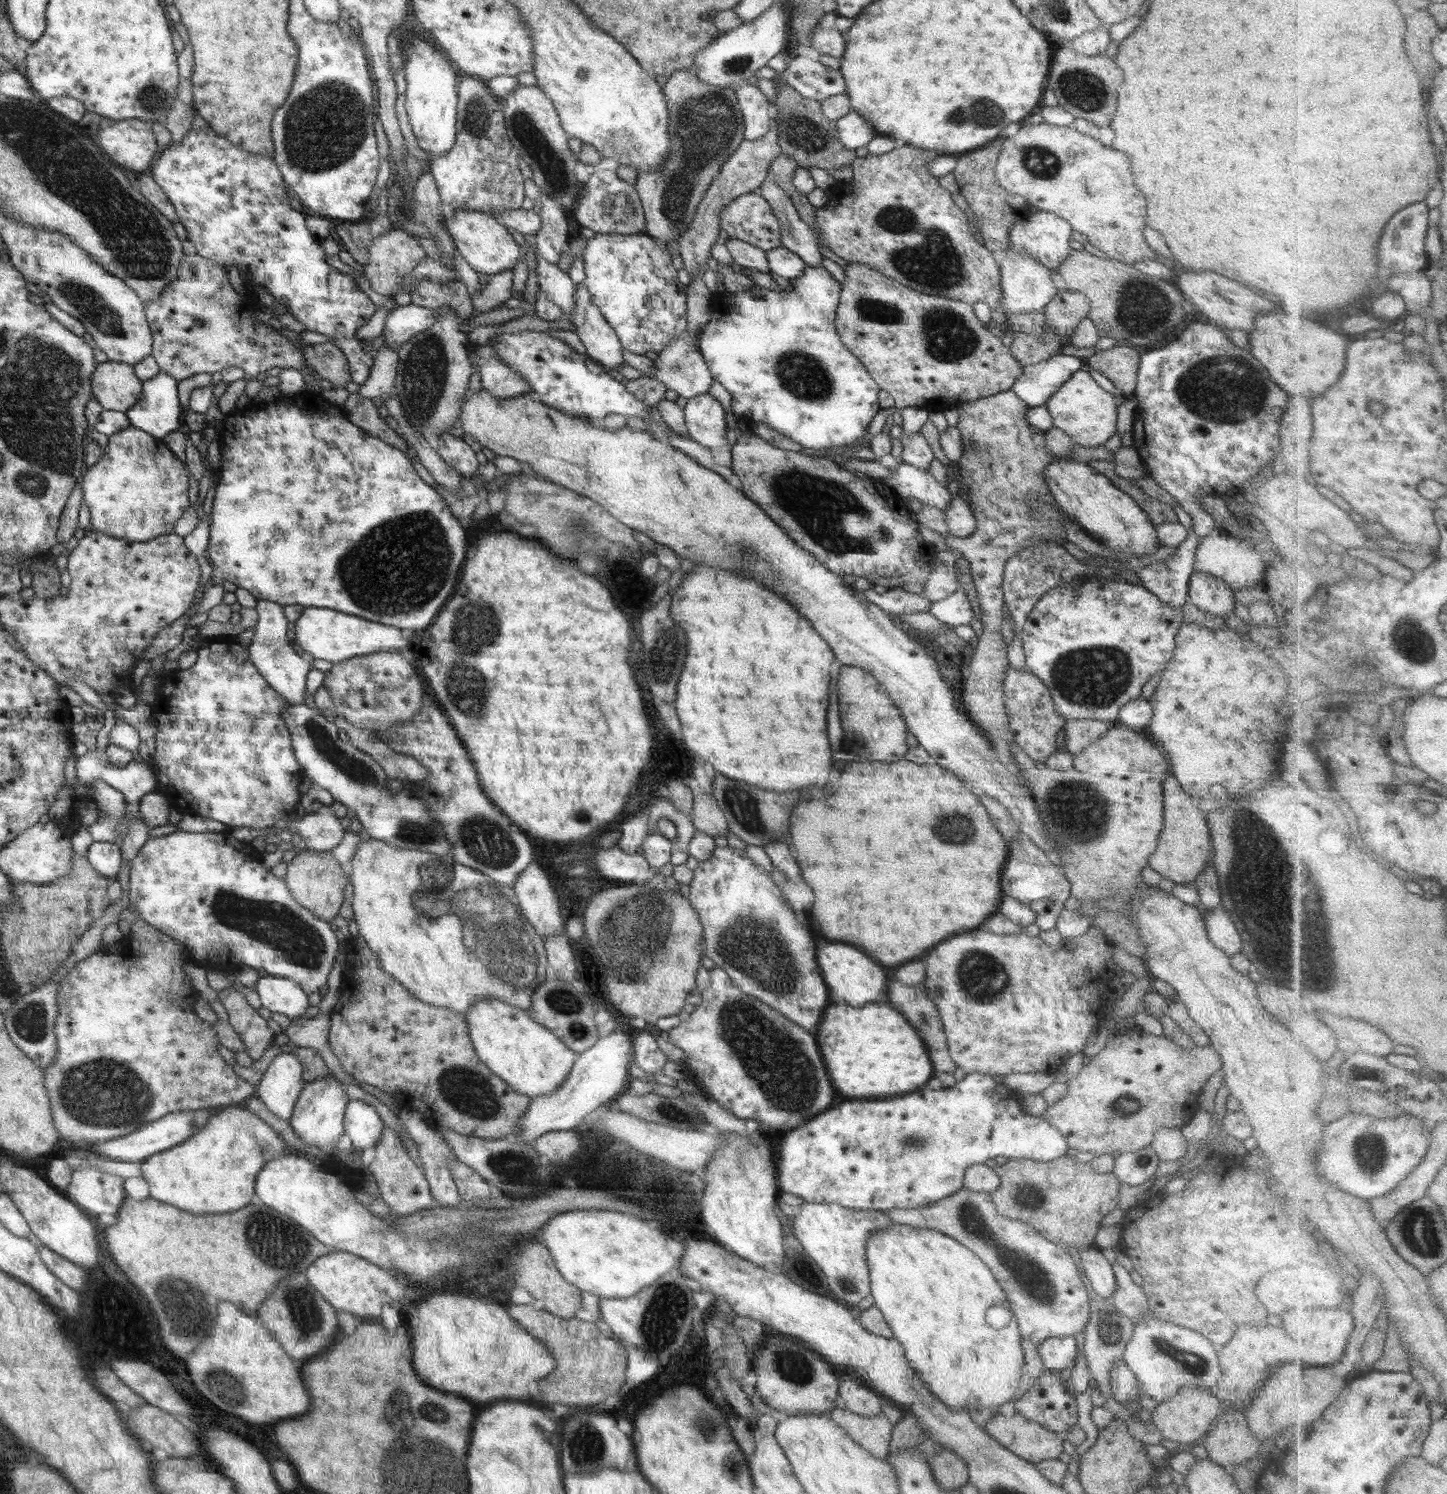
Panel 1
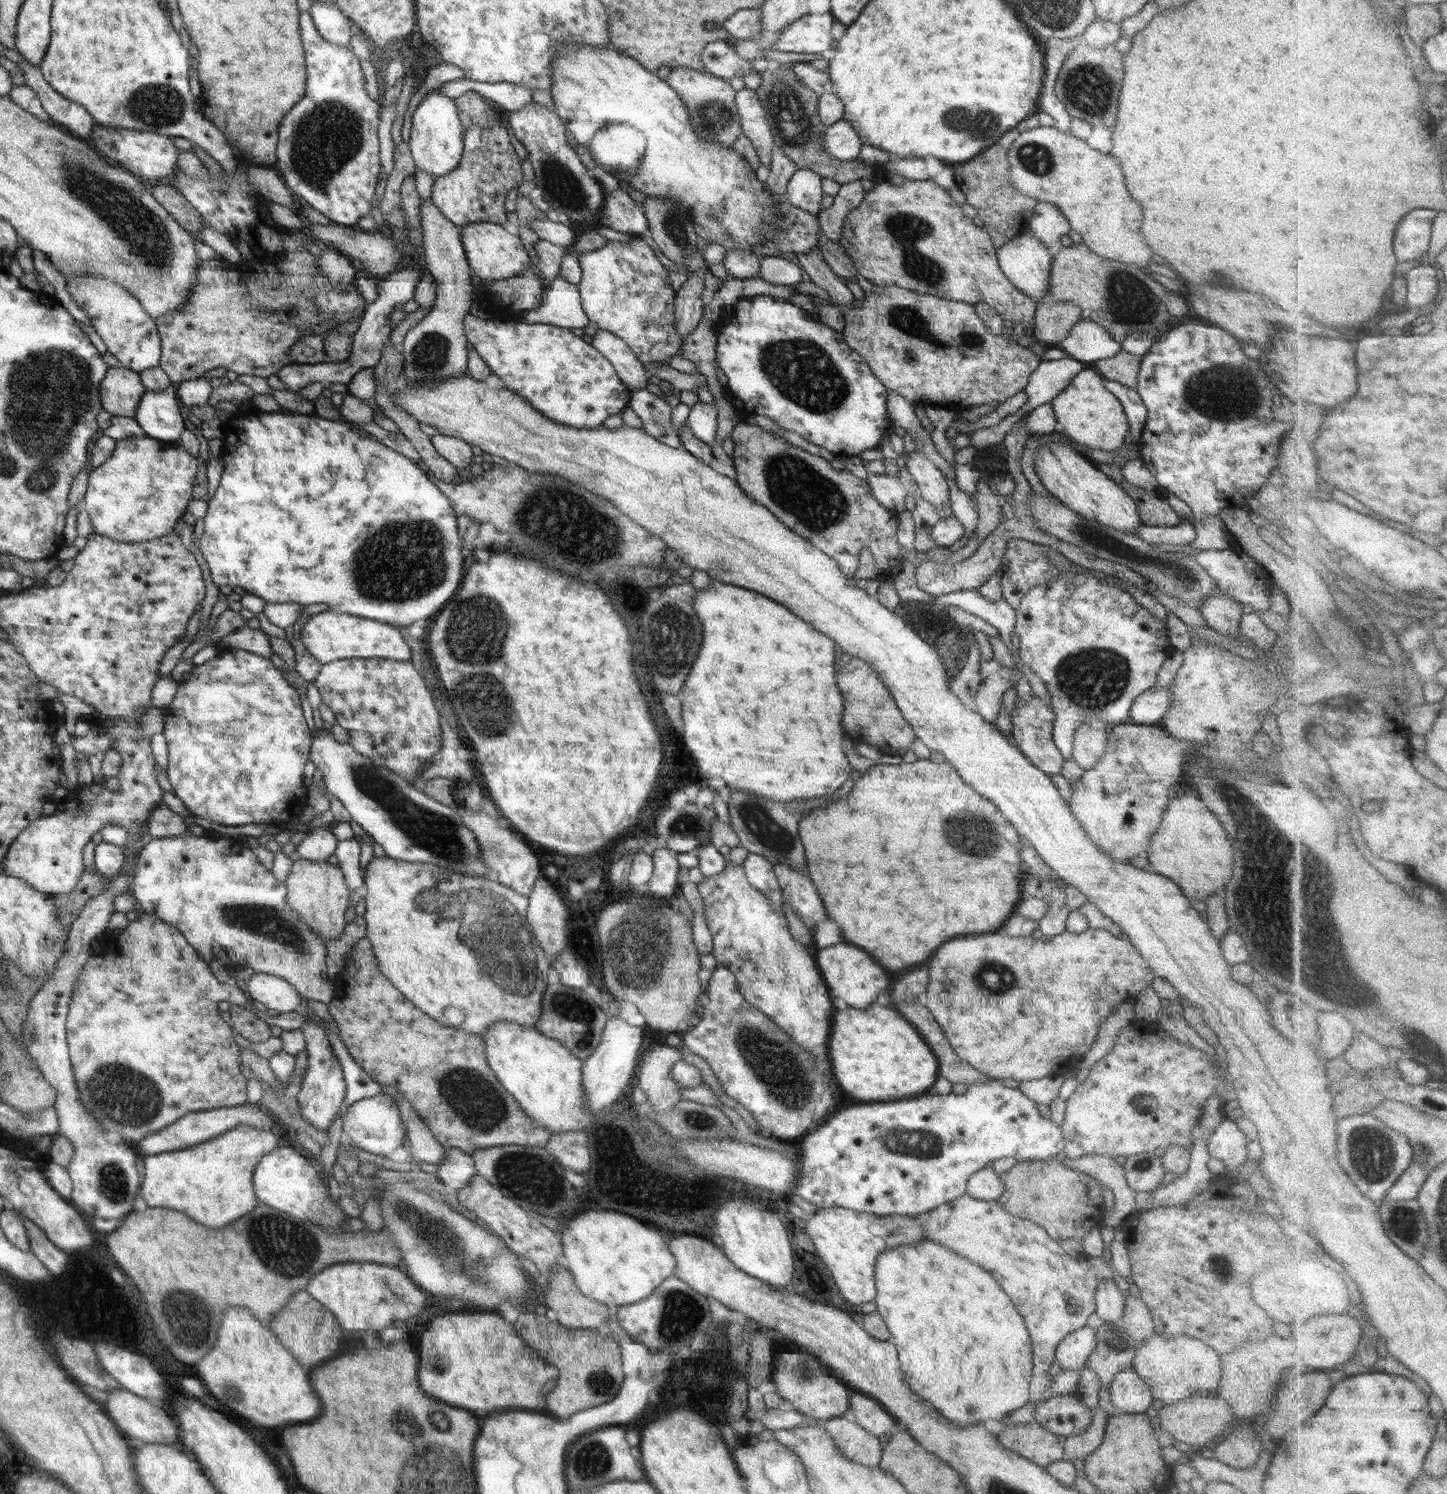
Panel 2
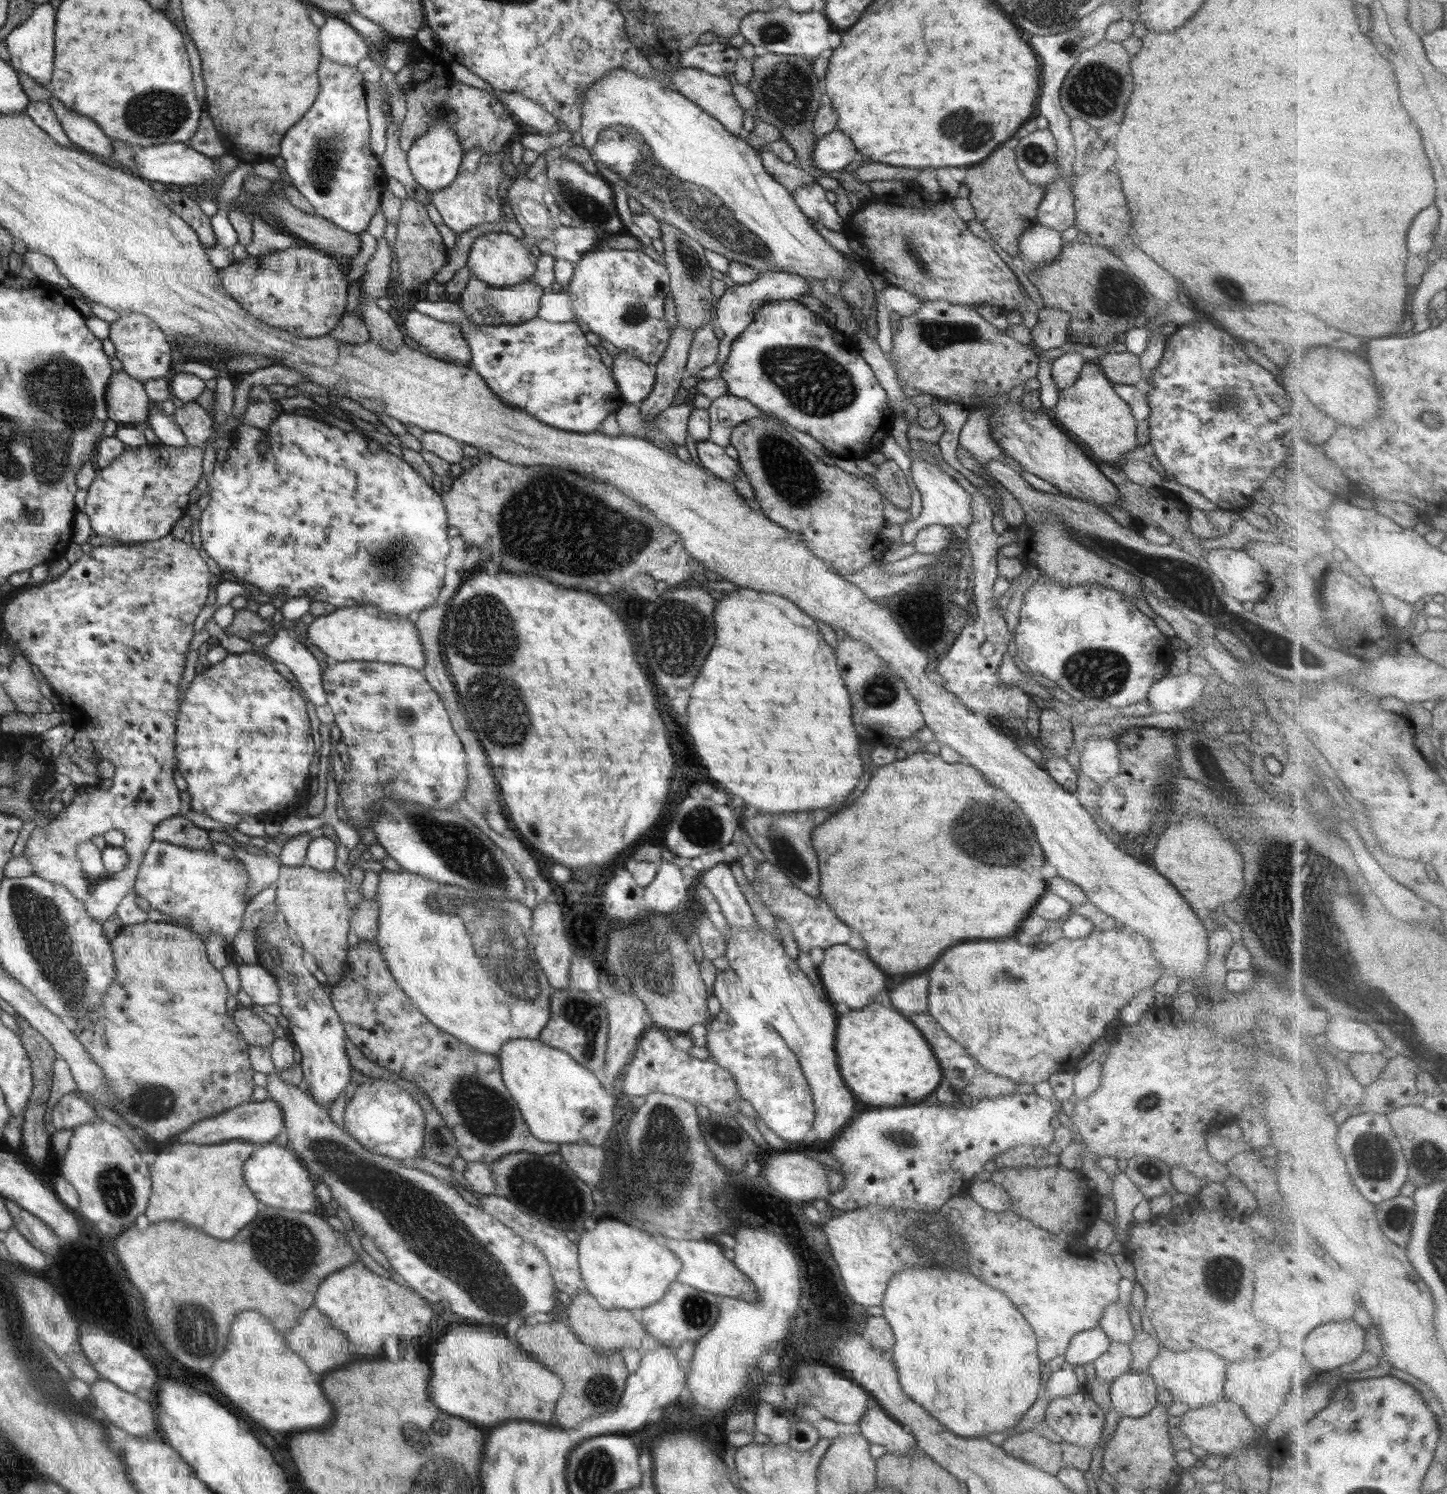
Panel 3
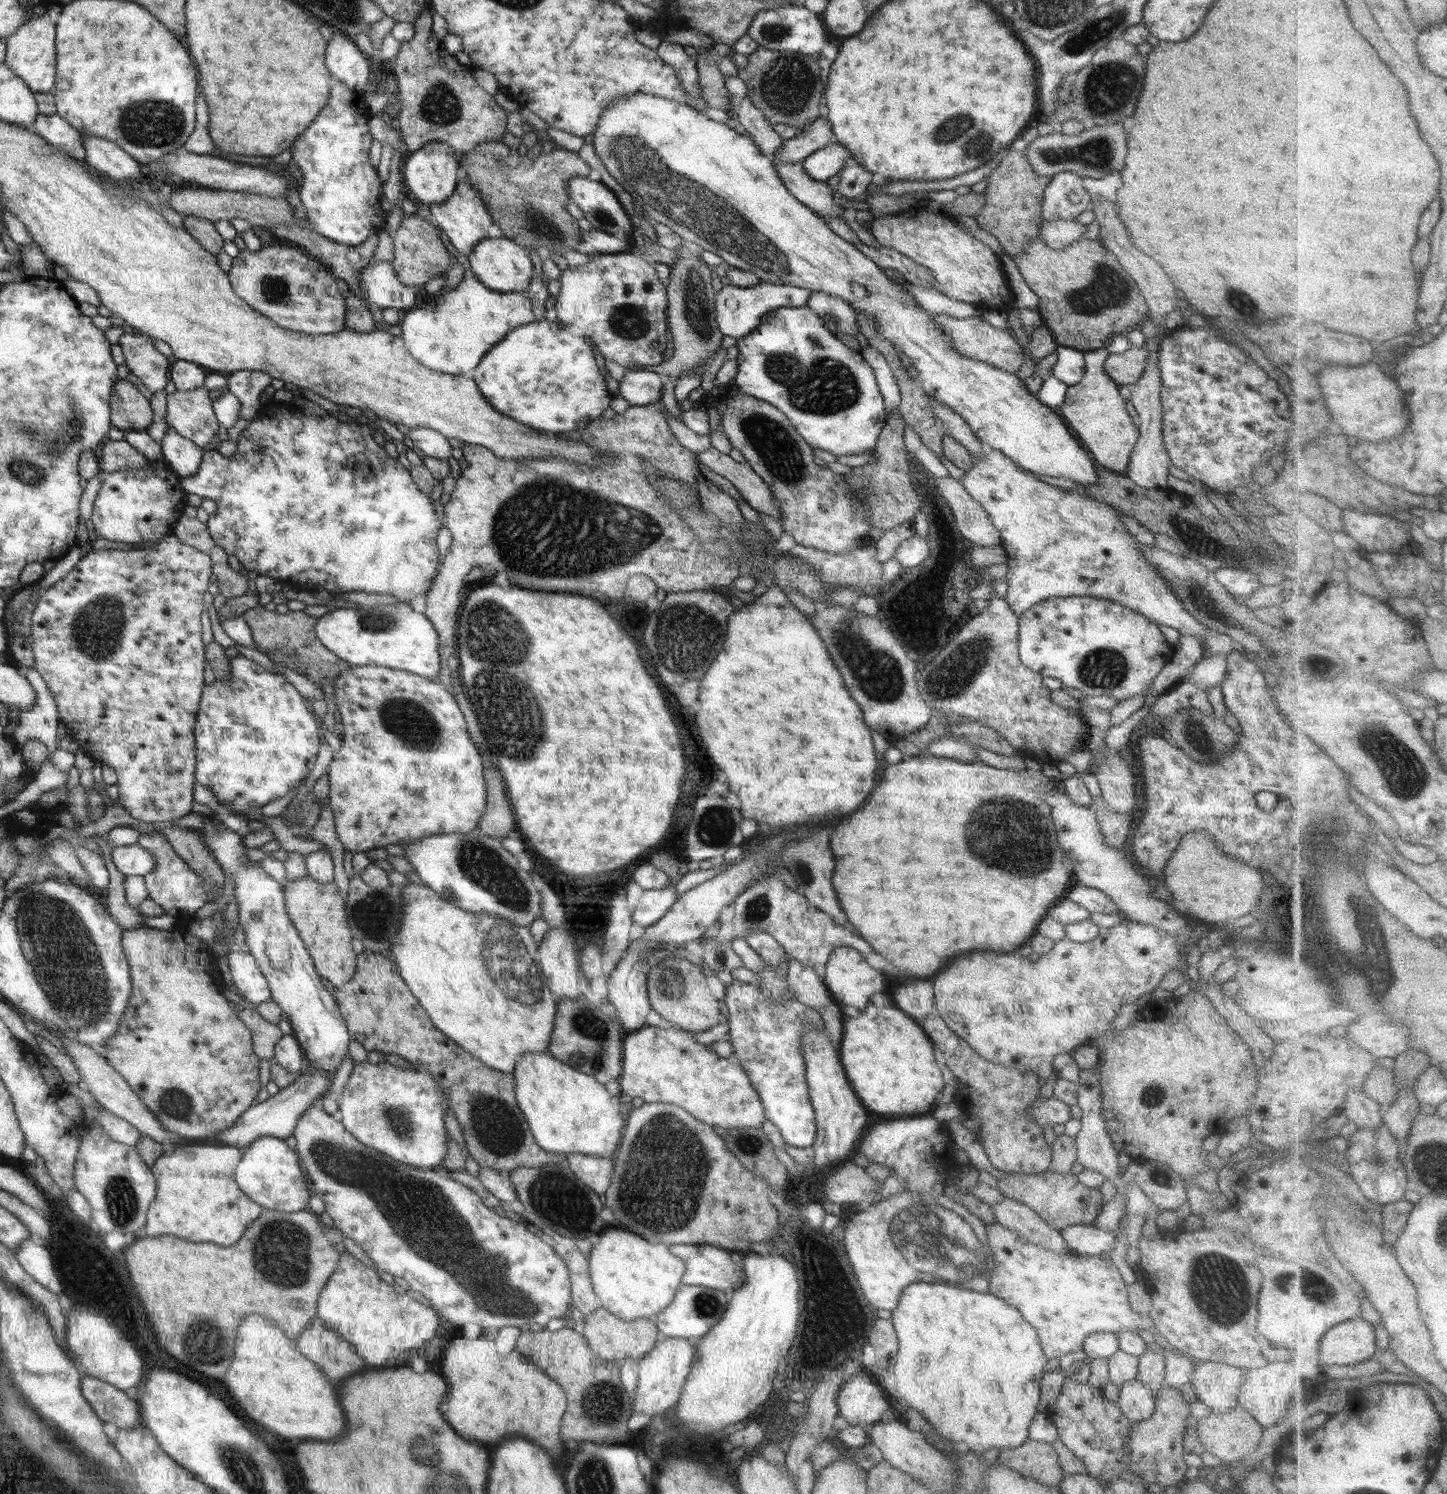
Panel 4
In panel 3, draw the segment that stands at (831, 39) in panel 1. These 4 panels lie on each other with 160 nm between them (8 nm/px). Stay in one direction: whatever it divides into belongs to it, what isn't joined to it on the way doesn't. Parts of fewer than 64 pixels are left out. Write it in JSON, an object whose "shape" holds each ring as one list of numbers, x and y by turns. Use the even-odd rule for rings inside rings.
{"shape":[[779,7,769,12,752,12,739,24,740,35,760,52,794,55,811,61,830,48,827,36,832,30,834,27,822,12,794,12,787,7]]}

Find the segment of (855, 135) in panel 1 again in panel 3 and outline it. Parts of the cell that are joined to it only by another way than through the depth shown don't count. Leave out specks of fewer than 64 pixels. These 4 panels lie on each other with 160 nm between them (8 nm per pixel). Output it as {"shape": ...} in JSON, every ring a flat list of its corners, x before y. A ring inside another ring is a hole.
{"shape":[[842,129,821,136,815,142,813,161,823,171,839,171,854,160,857,148,852,139]]}

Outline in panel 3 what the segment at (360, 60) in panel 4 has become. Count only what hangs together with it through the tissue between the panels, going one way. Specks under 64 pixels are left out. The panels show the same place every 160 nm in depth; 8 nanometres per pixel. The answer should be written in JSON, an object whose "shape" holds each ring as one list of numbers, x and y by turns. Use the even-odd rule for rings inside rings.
{"shape":[[325,14,326,20,321,26,321,44,322,54,329,59,336,61,343,65,352,65,356,67,358,62,365,56,370,56,372,50,364,38,354,30,350,24,348,24,344,18]]}

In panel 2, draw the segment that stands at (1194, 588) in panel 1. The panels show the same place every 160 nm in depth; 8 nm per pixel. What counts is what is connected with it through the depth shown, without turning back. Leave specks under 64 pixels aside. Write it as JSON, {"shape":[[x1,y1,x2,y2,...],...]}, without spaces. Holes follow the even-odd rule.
{"shape":[[1216,589,1208,598,1204,598,1202,606,1198,609,1208,626,1220,634,1238,639,1239,624,1243,610,1241,604,1232,600,1230,596]]}

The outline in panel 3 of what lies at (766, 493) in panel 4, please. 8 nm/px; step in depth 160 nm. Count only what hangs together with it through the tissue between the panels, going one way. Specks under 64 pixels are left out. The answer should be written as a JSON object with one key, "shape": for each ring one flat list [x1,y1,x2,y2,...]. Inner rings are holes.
{"shape":[[696,441,696,452,704,469,716,477,733,483,739,476,744,476,740,464,725,452,725,448,708,441]]}

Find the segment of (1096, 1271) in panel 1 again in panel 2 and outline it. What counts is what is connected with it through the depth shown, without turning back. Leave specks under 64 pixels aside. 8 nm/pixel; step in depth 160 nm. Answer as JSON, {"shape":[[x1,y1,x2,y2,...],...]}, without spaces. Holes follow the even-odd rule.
{"shape":[[1114,1280,1100,1281,1095,1292,1097,1304,1094,1311,1105,1323,1121,1324,1125,1296]]}

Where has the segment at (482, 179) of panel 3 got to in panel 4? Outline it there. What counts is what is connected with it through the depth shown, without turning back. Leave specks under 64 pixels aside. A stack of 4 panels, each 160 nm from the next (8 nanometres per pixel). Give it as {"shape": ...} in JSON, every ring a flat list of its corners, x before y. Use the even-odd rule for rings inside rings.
{"shape":[[465,173,462,180,458,181,458,186,453,195,443,203,430,205,430,212,435,226,447,234,452,246,459,254,466,256,472,253,476,244,488,237,488,228,494,223,492,215,487,211,485,200]]}

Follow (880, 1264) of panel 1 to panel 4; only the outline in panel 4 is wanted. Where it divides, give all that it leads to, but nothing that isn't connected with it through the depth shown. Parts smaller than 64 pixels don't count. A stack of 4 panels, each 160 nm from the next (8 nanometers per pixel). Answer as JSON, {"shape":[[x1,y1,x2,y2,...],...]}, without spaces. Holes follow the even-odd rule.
{"shape":[[918,1281,909,1284,903,1288,902,1296,898,1300,898,1306,891,1312,893,1315,889,1318,895,1328,899,1349,897,1350,897,1359,895,1366,890,1368,890,1375,884,1378,877,1378,878,1383,885,1388,890,1397,898,1399,908,1408,914,1408,920,1415,931,1424,936,1432,943,1438,950,1440,958,1449,974,1452,974,1454,984,1454,990,1448,998,1448,1001,1450,1010,1450,1010,1448,1018,1448,1029,1439,1029,1428,1034,1420,1034,1416,1039,1413,1037,1406,1040,1402,1041,1395,1041,1378,1048,1370,1046,1364,1049,1358,1046,1358,1042,1350,1036,1329,1025,1319,1020,1316,1020,1312,1006,1304,1004,1300,992,1296,992,1294,980,1294,974,1290,964,1290,958,1288,960,1284,934,1284,926,1281]]}

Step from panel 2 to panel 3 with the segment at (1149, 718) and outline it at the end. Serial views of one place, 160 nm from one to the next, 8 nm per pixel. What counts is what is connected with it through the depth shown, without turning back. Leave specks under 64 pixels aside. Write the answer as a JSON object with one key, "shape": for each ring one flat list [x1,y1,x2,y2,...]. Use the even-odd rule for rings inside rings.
{"shape":[[1167,674,1150,687,1145,700,1157,713,1185,711,1187,708,1194,708,1194,705,1200,702,1204,685,1205,678,1199,674]]}

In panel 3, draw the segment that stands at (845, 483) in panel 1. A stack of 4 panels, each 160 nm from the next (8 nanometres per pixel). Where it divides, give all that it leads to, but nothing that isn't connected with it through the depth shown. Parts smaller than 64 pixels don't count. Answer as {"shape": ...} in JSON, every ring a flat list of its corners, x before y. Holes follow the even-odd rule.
{"shape":[[763,413,758,418,737,424,731,434,730,443,739,455,737,462,754,489,760,510,778,526,802,536,815,555,832,562,832,569,839,574,850,574,875,561,883,561,892,542,881,533,887,523,883,514,884,498,878,489,837,466,825,464,821,457,816,457,785,431,776,419]]}

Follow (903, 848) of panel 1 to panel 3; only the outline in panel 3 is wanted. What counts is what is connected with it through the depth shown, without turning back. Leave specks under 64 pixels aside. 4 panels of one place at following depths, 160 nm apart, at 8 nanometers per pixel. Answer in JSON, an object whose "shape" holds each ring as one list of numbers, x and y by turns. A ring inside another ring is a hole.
{"shape":[[918,751,909,754,905,759,894,759,890,764,885,764,878,768,866,790,852,802,848,808,842,812,830,816,824,824,812,829,810,842,816,851,818,857,818,868,820,868,820,894,822,898,828,900,836,916,846,922,850,928,856,928,864,942,868,944,866,952,870,960,890,974,922,974,926,973,928,966,936,962,936,958,950,946,966,940,994,940,994,938,1012,938,1017,937,1019,924,1032,913,1033,906,1038,902,1040,895,1048,890,1047,878,1040,873,1043,865,1044,855,1041,846,1034,840,1034,832,1031,824,1027,822,1025,814,1021,813,1019,806,1003,794,1001,790,991,786,984,775,968,764,948,764,944,762,940,755,930,754,929,752]]}

